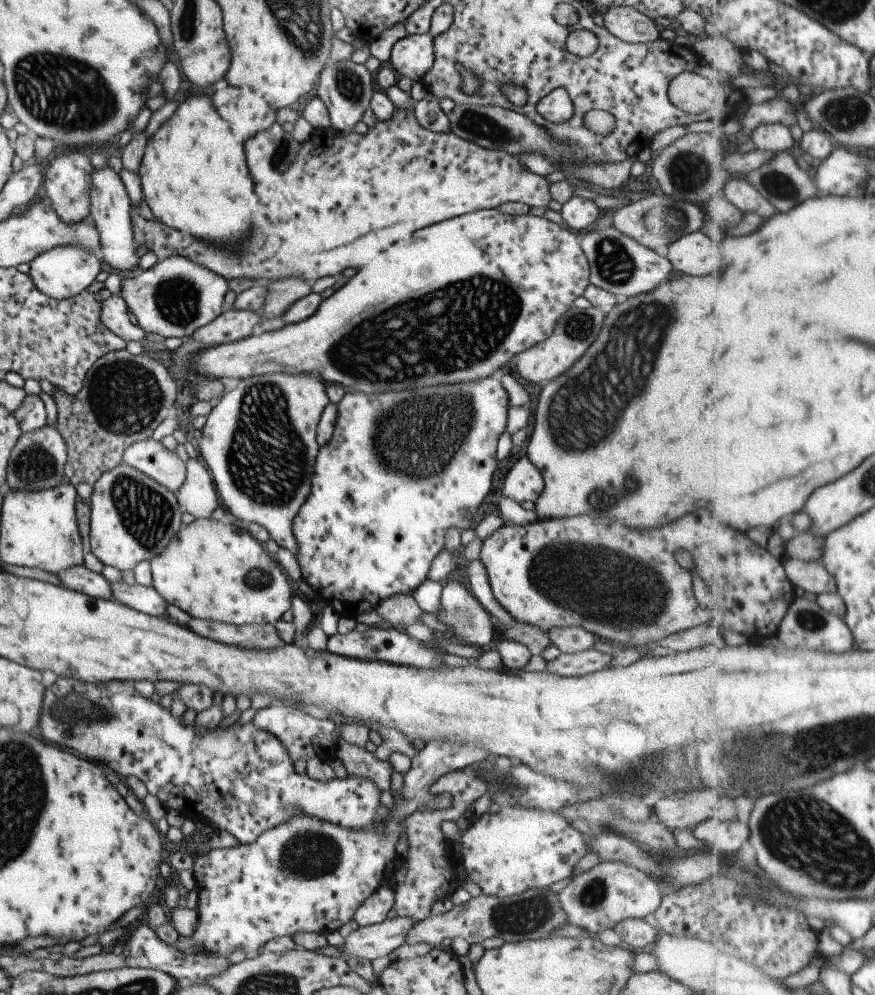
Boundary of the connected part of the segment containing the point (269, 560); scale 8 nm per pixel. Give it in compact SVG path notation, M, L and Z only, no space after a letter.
M209 518L194 519L187 526L179 527L167 546L150 558L149 564L154 591L166 603L177 606L194 619L230 625L272 625L289 609L289 601L294 595L272 554L247 531L239 529L233 523L223 523Z

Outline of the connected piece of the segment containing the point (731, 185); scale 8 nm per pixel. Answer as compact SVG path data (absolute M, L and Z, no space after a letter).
M735 176L727 182L724 188L724 196L735 206L738 206L743 212L754 212L759 216L771 218L779 210L774 204L771 204L765 196L755 188L746 178L746 176Z

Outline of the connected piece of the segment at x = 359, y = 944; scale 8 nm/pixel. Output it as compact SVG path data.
M402 916L386 918L383 922L353 927L343 931L345 945L343 948L325 951L329 953L343 953L346 957L366 958L368 961L385 956L398 946L405 943L407 933L412 927L423 919L415 920L413 917Z

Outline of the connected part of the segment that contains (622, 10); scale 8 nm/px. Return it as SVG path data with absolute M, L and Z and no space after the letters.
M612 6L602 14L603 26L628 43L645 43L664 34L663 27L630 6Z

